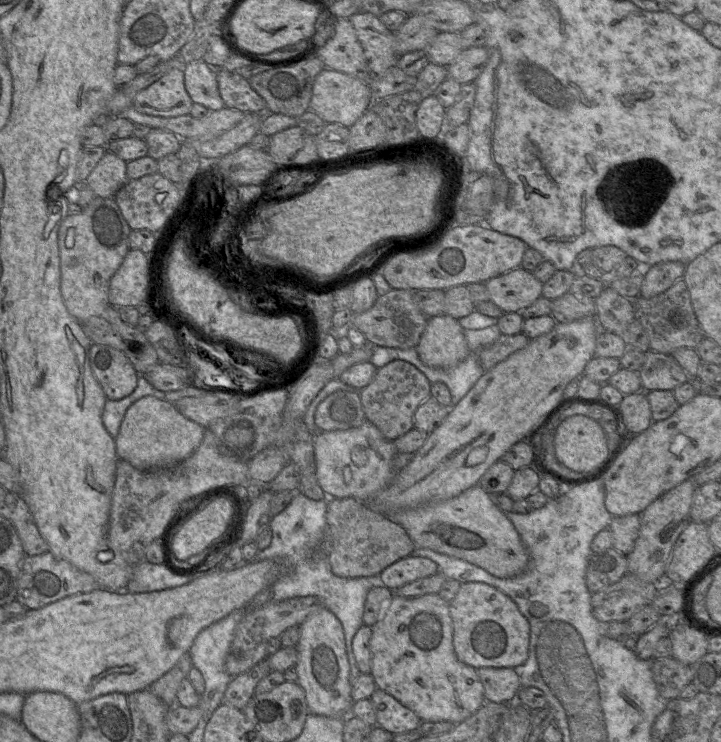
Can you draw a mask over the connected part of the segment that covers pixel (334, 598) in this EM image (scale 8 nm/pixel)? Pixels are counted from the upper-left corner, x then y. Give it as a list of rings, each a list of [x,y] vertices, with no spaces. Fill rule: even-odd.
[[[295,492],[290,504],[271,518],[269,525],[272,530],[272,541],[267,548],[258,552],[254,560],[279,561],[284,566],[284,574],[260,593],[271,593],[271,599],[275,601],[315,596],[340,620],[350,665],[350,682],[353,686],[361,674],[353,653],[353,638],[364,624],[363,613],[367,593],[373,587],[384,584],[379,575],[343,578],[333,574],[328,556],[326,513],[325,500],[312,500],[301,492]]]

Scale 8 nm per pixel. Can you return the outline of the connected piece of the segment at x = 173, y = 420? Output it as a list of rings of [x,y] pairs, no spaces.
[[[145,396],[128,408],[115,439],[116,453],[118,459],[129,462],[139,471],[159,471],[177,465],[190,457],[201,444],[204,433],[205,428],[180,413],[175,404],[154,396]]]

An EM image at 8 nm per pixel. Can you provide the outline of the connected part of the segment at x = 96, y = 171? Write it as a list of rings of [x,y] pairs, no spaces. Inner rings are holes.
[[[107,151],[86,179],[93,192],[102,198],[114,197],[128,181],[127,162]]]

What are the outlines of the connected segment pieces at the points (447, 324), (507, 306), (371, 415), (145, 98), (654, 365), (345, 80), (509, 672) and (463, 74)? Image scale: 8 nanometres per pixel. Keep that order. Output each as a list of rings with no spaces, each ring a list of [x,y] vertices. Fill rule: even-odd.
[[[447,314],[428,318],[415,348],[420,360],[435,369],[452,368],[470,353],[464,329]]]
[[[521,267],[512,269],[485,283],[490,301],[504,313],[519,312],[542,296],[543,283]]]
[[[393,360],[377,369],[372,381],[359,390],[359,395],[366,420],[394,441],[414,428],[414,412],[431,396],[430,391],[431,382],[419,369],[407,361]]]
[[[176,66],[138,92],[133,101],[133,108],[150,116],[177,117],[189,114],[192,104],[184,84],[183,67]]]
[[[648,350],[639,370],[642,391],[673,391],[677,386],[691,380],[685,370],[668,354]]]
[[[325,68],[314,80],[309,109],[326,123],[338,123],[350,128],[369,109],[372,102],[372,92],[365,82],[345,73]]]
[[[483,667],[476,671],[484,687],[485,702],[516,702],[521,685],[514,668]]]
[[[485,46],[463,49],[447,67],[447,75],[461,85],[475,82],[484,70],[487,61],[488,51]]]

